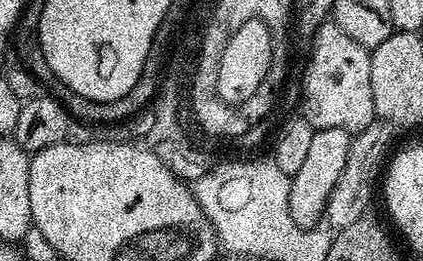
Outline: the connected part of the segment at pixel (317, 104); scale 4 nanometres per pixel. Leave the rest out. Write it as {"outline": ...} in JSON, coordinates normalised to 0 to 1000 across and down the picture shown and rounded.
{"outline":[[[773,80],[738,153],[742,184],[714,287],[714,414],[709,437],[745,502],[766,494],[813,494],[830,510],[858,502],[887,467],[879,387],[879,249],[875,195],[842,172],[813,111],[785,80]]]}

